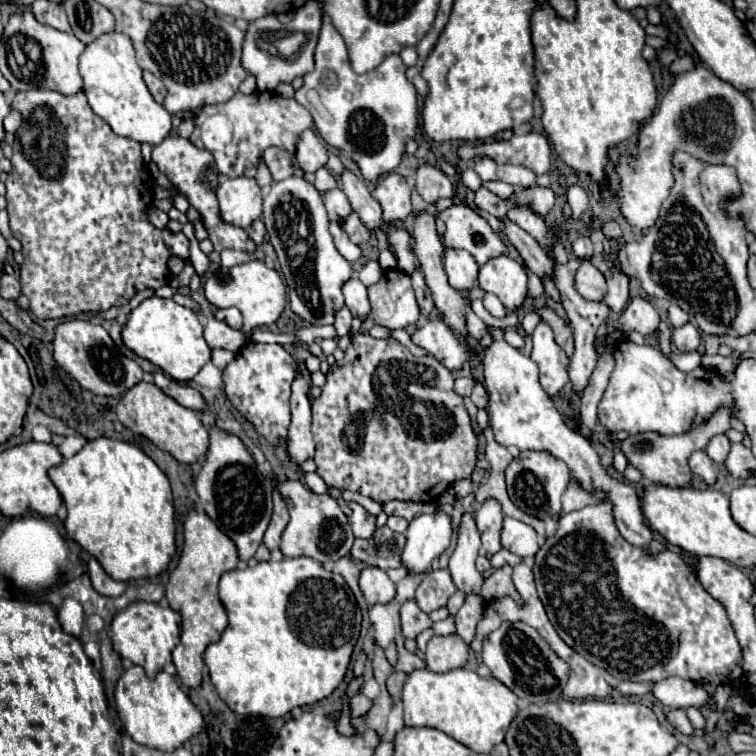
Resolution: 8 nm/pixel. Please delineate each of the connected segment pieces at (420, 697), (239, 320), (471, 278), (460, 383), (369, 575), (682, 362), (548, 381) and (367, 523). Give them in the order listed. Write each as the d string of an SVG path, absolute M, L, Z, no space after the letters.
M415 669L403 685L403 709L407 727L433 727L477 753L489 753L503 741L511 721L519 713L517 697L511 689L495 679L485 679L469 669L453 669L447 673L433 673L429 669Z
M235 307L217 309L215 317L217 317L219 321L225 321L225 323L227 323L229 327L233 327L233 329L241 329L241 325L243 325L243 315L241 315L241 311L235 309Z
M447 249L443 255L443 267L449 277L451 287L465 291L471 289L477 283L477 261L471 257L471 253L463 249Z
M461 377L461 379L455 381L455 391L457 391L461 397L465 397L465 395L469 395L469 393L473 391L473 385L475 385L473 377Z
M365 567L359 577L359 587L369 605L389 603L395 597L395 583L379 567Z
M675 351L673 357L671 357L673 365L679 369L679 371L693 371L699 367L701 363L701 355L697 351L693 353L681 353L681 351Z
M539 323L533 331L531 359L539 365L539 381L549 395L555 395L567 383L567 355L553 339L553 331L547 323Z
M351 503L351 509L353 509L353 515L349 517L349 521L351 521L351 527L353 527L353 535L363 537L363 539L371 537L375 533L375 529L377 529L375 527L375 515L367 513L357 503Z

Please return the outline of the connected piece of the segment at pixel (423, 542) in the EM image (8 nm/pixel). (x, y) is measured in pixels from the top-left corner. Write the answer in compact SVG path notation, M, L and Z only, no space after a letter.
M433 511L433 513L425 513L425 515L415 517L409 523L409 529L407 529L407 545L405 545L405 551L401 555L405 567L411 573L423 573L423 571L427 571L431 567L433 559L439 557L449 547L451 535L453 535L453 523L451 523L451 517L447 513Z

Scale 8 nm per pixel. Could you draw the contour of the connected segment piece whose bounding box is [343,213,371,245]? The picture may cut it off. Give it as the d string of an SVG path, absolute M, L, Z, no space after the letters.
M351 213L345 221L343 221L343 227L345 227L345 231L349 233L349 237L355 241L355 243L365 243L367 239L369 239L369 235L371 235L371 231L359 221L359 217L355 215L355 213Z

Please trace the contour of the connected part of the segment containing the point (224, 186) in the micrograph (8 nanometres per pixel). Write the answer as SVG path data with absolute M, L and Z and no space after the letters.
M221 177L217 185L219 213L225 223L247 229L251 221L261 217L261 191L255 179Z

